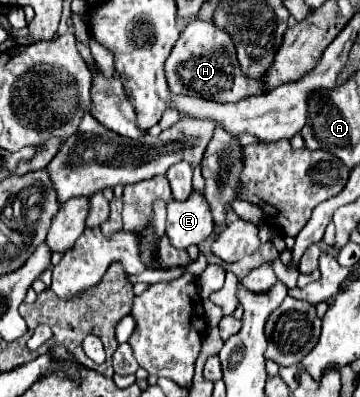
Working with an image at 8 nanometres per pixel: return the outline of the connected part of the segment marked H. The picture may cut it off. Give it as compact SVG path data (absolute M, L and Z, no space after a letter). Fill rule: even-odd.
M192 19L184 31L180 33L178 43L174 45L172 53L168 55L164 63L166 79L172 89L172 93L180 95L194 95L204 97L212 101L240 101L250 95L264 93L264 85L258 81L242 75L240 65L236 61L236 49L232 39L226 31L220 31L214 27L212 21Z

